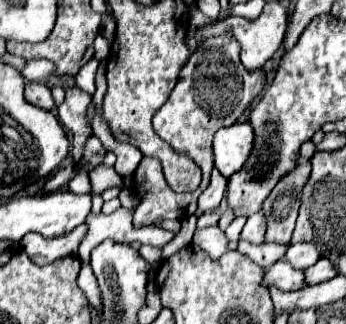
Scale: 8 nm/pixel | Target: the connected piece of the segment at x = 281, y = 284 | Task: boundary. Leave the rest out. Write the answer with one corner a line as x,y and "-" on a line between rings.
276,260
270,268
264,270
264,288
280,288
284,292
288,290
300,290
304,286
304,274
302,270
292,268
286,260

